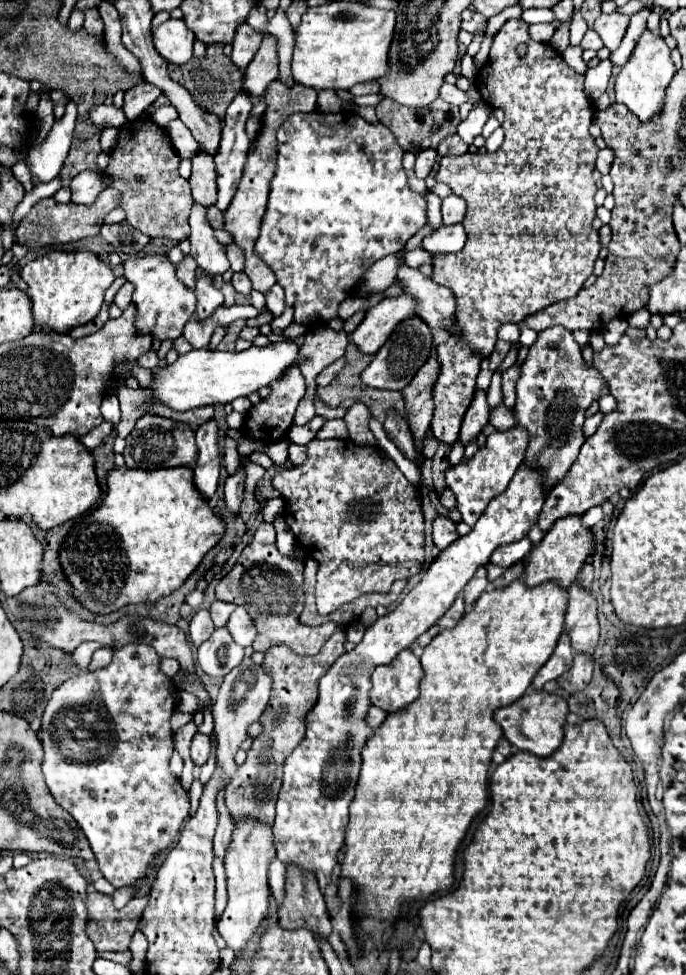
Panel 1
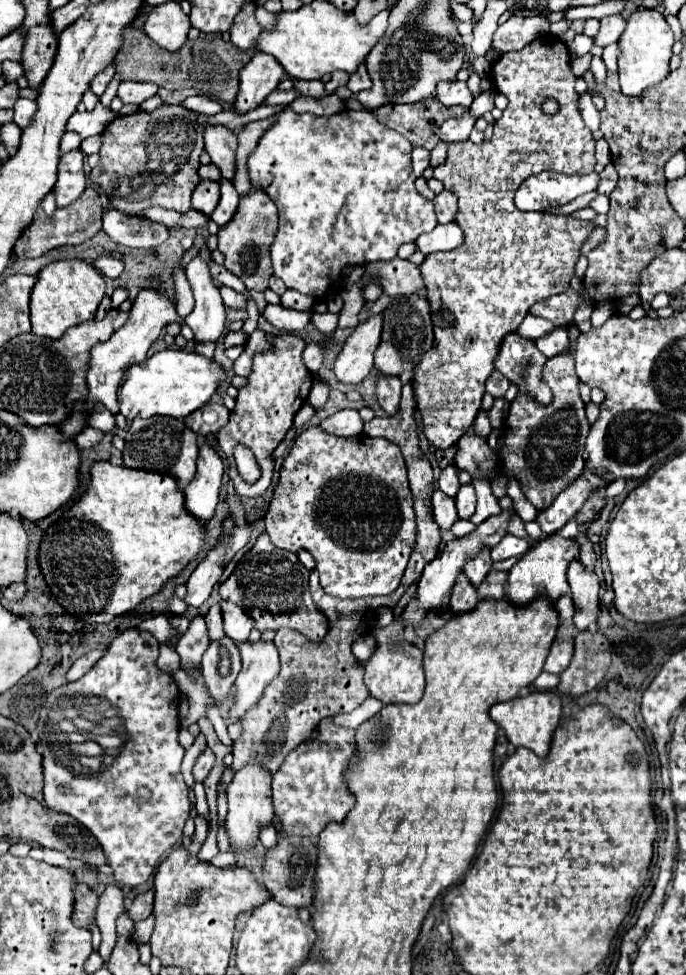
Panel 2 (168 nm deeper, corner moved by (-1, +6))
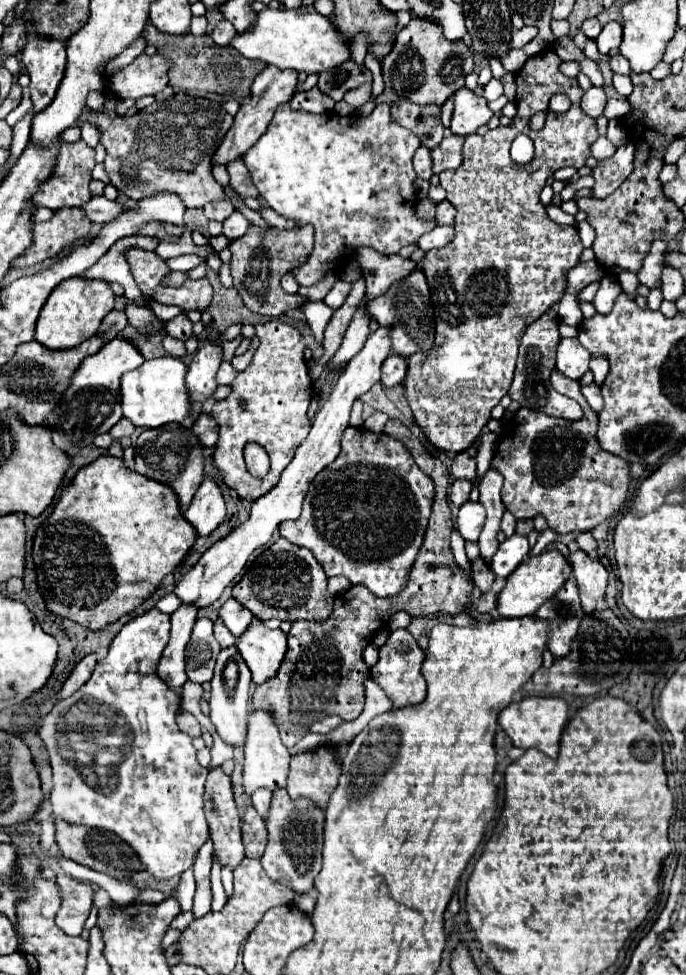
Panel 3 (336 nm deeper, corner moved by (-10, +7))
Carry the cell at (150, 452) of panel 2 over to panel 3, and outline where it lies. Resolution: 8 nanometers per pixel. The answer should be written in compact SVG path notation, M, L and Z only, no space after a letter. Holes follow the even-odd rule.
M165 424L159 428L147 428L139 434L135 446L135 472L167 484L175 490L179 504L189 506L197 486L203 480L203 444L193 430L181 424Z

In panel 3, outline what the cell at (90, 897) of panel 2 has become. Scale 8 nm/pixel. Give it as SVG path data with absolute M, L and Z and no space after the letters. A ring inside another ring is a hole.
M63 872L57 874L57 884L63 896L63 906L57 912L57 926L69 936L79 936L93 908L93 888Z

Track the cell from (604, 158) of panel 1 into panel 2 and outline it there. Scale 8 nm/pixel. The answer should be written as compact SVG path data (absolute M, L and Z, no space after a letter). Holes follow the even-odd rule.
M604 139L596 141L596 161L602 165L610 163L610 151L608 151L608 143Z

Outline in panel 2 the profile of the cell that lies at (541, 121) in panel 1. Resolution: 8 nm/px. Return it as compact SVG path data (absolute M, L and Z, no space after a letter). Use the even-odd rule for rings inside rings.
M540 35L524 49L500 55L500 59L492 65L490 77L494 87L510 101L502 117L494 123L492 137L480 145L474 145L472 141L448 145L448 161L434 169L434 179L442 181L444 189L458 197L458 213L454 223L462 229L464 243L452 251L430 253L420 265L434 325L434 347L416 365L412 387L416 407L422 417L424 435L438 449L452 447L458 443L460 435L472 427L480 411L486 379L494 373L496 351L500 349L504 335L516 331L534 303L570 289L570 279L574 277L574 265L580 257L580 247L588 233L594 229L590 221L576 221L570 215L520 211L514 205L516 189L530 175L548 169L568 175L594 171L596 141L578 111L580 95L574 91L576 77L570 71L568 47L556 35ZM546 97L558 99L560 111L556 115L546 115L542 111L542 101Z

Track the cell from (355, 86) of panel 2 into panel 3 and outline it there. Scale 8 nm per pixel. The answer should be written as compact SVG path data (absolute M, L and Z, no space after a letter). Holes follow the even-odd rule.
M349 60L337 66L337 70L327 70L325 74L319 74L317 88L339 102L349 88L359 88L361 84L371 84L371 82L373 74L355 60Z

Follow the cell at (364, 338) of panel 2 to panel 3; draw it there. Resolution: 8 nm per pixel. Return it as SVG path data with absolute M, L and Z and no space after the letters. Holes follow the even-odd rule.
M379 326L375 332L371 332L367 336L365 346L361 348L361 352L357 352L349 360L349 364L343 368L337 384L333 386L331 396L319 408L319 412L317 412L317 416L315 416L315 420L311 424L309 436L297 448L295 458L283 470L277 486L273 486L265 496L261 496L259 500L255 500L249 518L243 524L239 524L233 532L229 532L225 538L221 538L219 542L215 542L207 552L203 552L203 556L199 558L199 562L187 574L183 574L183 578L175 586L175 594L181 598L181 602L199 602L201 608L205 608L211 602L215 602L221 596L221 592L225 590L227 584L233 582L233 578L243 570L243 566L245 566L247 558L251 556L251 552L255 548L267 544L271 540L275 528L281 522L299 518L301 504L303 504L303 498L305 498L305 494L309 490L309 484L339 454L341 434L349 426L349 412L351 412L353 400L359 398L361 394L365 394L375 382L379 382L381 366L383 366L383 362L385 362L387 356L389 356L389 330L385 330L383 326Z

